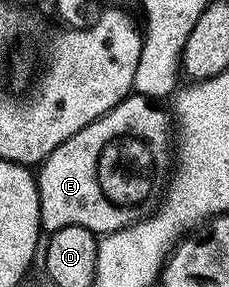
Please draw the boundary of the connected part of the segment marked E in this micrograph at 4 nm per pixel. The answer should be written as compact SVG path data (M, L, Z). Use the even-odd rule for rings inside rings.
M131 94L115 108L72 134L72 138L56 146L56 150L52 150L52 154L42 161L36 179L41 227L47 233L54 233L66 226L86 227L95 234L115 232L137 220L145 220L148 214L159 207L172 168L172 122L157 106L153 99ZM106 199L115 200L126 208L117 208Z

